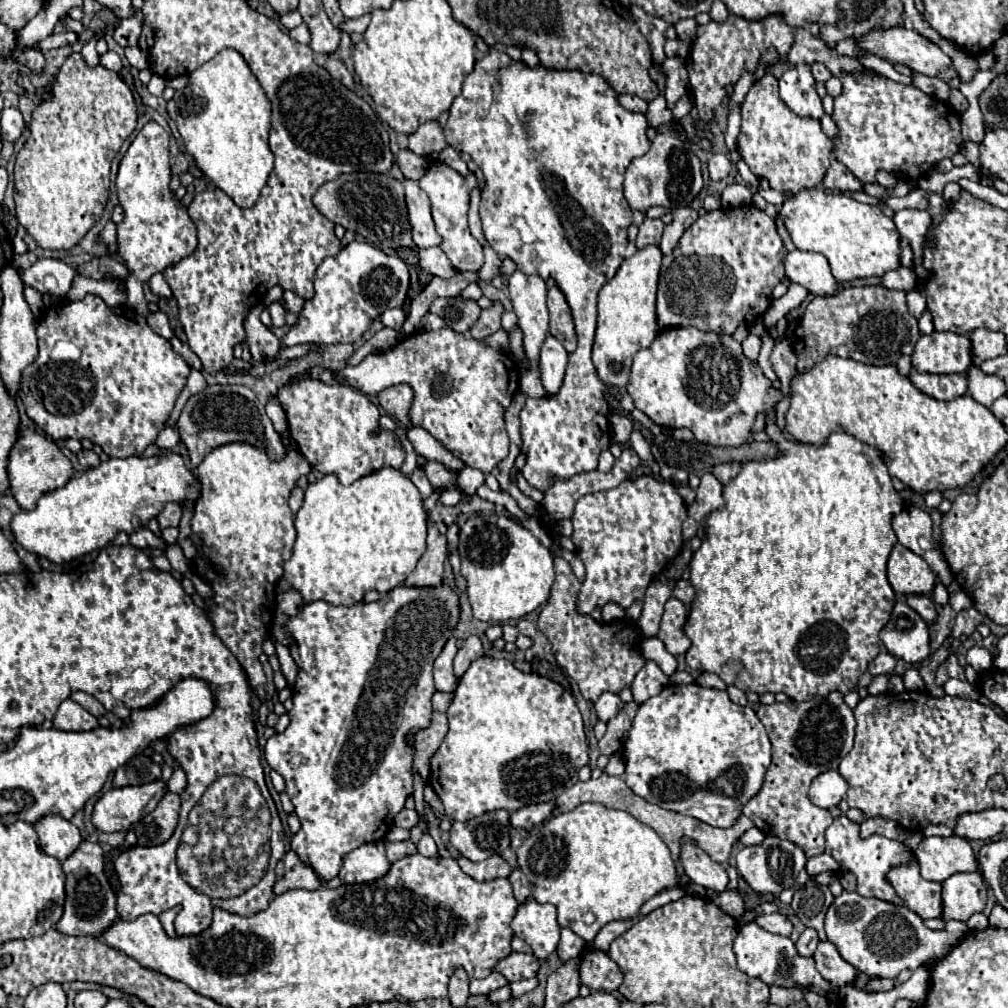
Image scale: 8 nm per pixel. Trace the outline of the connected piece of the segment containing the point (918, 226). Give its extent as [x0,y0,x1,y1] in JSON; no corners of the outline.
[893,209,931,259]

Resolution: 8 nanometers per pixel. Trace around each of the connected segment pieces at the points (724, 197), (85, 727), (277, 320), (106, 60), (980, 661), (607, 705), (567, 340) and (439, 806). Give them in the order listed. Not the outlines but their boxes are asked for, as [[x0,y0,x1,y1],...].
[[721,183,751,207],[53,699,99,731],[269,303,285,327],[101,51,121,71],[967,647,993,673],[595,693,623,721],[547,285,577,353],[424,784,444,814]]

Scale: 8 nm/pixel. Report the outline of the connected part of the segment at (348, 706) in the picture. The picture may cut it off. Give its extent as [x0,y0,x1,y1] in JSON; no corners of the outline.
[265,583,459,881]

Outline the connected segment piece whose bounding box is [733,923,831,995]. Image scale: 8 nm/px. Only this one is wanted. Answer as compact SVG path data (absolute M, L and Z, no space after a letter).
M747 923L741 927L733 951L737 955L737 965L741 971L745 971L749 977L757 977L767 985L779 985L779 987L795 987L803 985L819 995L827 995L831 989L831 983L825 981L819 971L815 969L815 961L809 957L801 957L789 937L773 935L757 927L755 923Z

